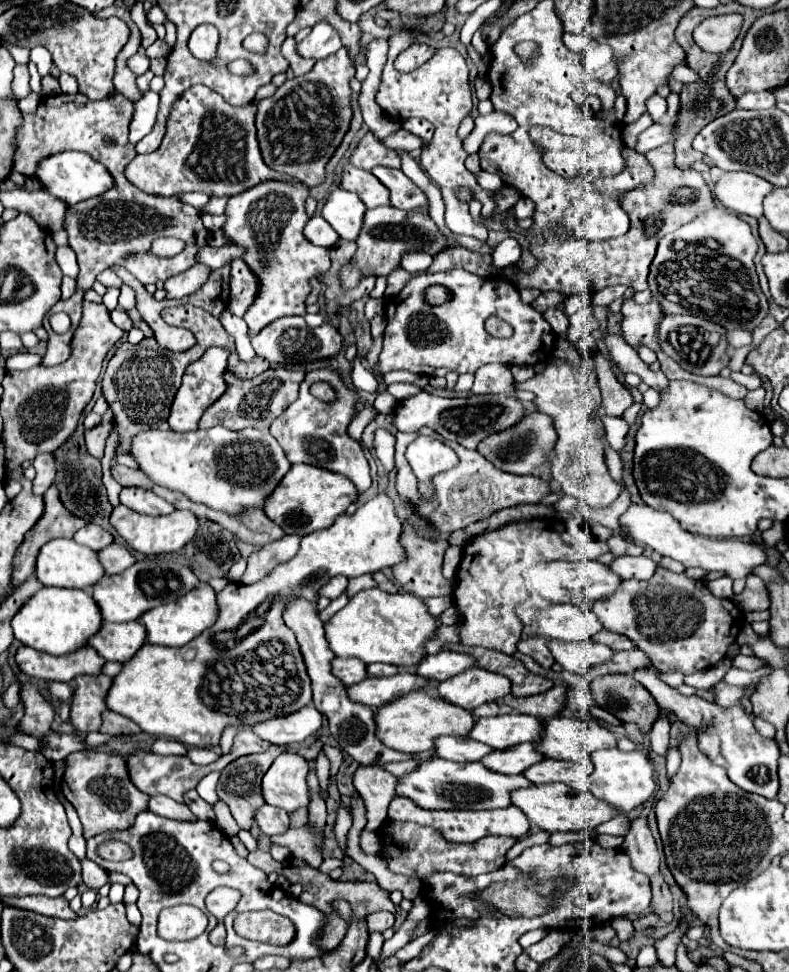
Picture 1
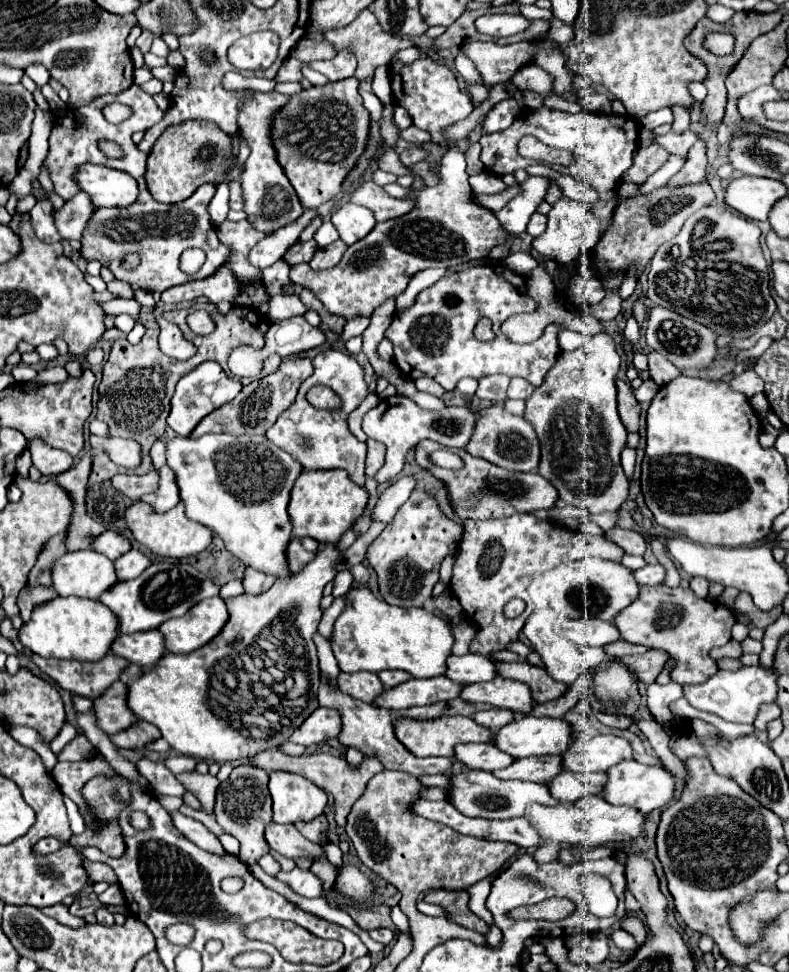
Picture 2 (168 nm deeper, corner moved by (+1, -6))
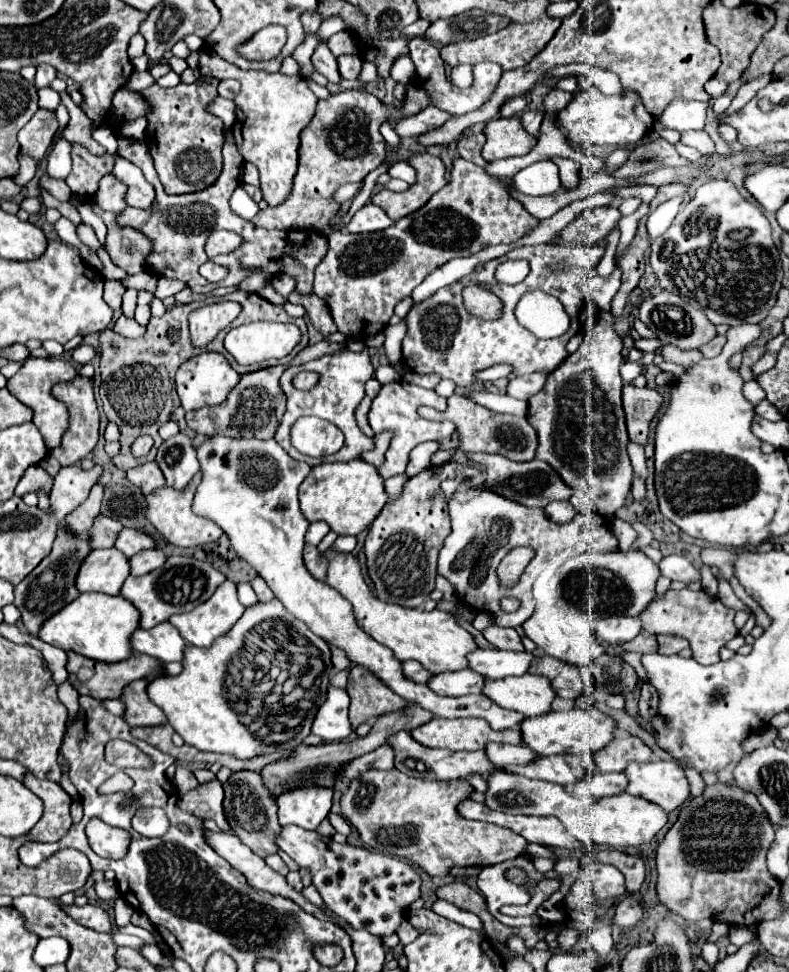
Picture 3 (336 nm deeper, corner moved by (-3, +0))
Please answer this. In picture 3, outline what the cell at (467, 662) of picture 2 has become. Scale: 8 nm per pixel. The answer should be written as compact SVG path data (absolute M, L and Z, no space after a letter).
M476 649L468 655L470 669L486 679L504 679L510 675L524 675L534 661L536 653L530 651L498 651L498 649Z

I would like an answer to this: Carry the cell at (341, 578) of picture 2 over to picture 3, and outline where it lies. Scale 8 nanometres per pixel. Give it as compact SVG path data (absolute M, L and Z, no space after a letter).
M406 473L386 479L386 491L390 493L390 499L394 499L394 497L398 495L398 489L402 489L402 485L404 485L404 481L406 481L406 479L408 479L408 475L406 475Z

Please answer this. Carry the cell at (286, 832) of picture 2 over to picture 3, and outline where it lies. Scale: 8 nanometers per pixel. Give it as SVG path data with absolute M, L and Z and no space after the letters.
M296 825L284 827L280 837L278 837L278 847L286 851L300 867L306 867L312 875L312 885L318 889L318 893L324 899L324 905L330 909L330 913L344 923L348 923L354 929L366 929L374 937L388 937L396 933L400 927L400 921L408 917L410 905L420 899L420 887L422 879L418 871L406 861L400 861L396 857L390 857L386 853L374 853L362 847L354 847L350 843L334 843L330 837L322 837L316 831L306 831L306 829L296 829Z

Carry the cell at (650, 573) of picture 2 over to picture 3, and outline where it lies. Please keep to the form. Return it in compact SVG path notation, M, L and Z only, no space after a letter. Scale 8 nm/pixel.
M668 555L660 561L660 571L664 577L670 577L672 581L682 581L682 583L694 583L700 581L700 571L686 559L680 555Z

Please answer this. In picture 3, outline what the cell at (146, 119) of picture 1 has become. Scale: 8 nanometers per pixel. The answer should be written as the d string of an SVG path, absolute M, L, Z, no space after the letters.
M138 118L131 123L127 123L121 126L119 132L122 133L125 137L134 139L134 140L144 140L146 137L146 127L147 121L145 118Z

